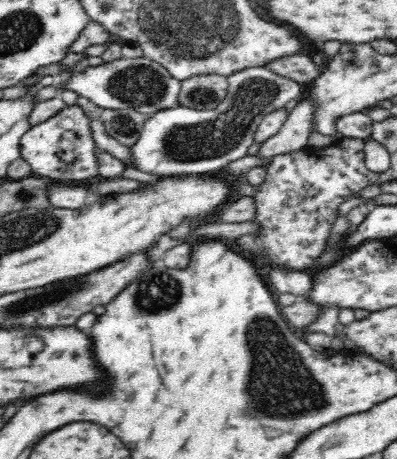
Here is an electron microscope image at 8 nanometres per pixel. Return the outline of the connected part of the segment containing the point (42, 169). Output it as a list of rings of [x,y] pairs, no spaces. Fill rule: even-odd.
[[[69,105],[49,120],[33,125],[20,141],[21,157],[32,168],[35,176],[49,177],[59,181],[84,182],[98,175],[97,148],[89,119],[79,105]]]

